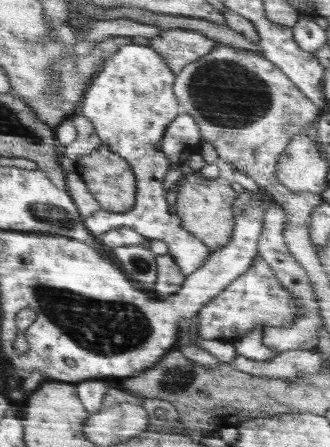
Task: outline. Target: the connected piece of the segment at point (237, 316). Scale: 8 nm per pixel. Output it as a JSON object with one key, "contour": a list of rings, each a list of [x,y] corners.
{"contour":[[[257,254],[250,268],[236,277],[217,297],[206,303],[195,315],[203,339],[214,339],[234,344],[256,325],[263,327],[288,327],[296,319],[300,307],[296,297],[274,276],[273,270]]]}

